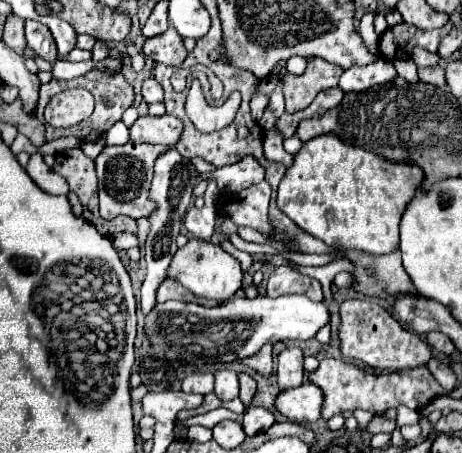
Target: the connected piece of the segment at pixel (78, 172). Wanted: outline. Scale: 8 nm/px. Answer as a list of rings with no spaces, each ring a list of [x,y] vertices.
[[[80,147],[68,149],[56,155],[54,171],[60,173],[70,189],[80,197],[84,205],[84,219],[94,223],[102,235],[114,235],[118,231],[136,233],[136,219],[130,217],[116,217],[116,227],[110,227],[110,221],[104,221],[98,213],[98,199],[96,199],[96,169],[94,161],[84,155]]]

